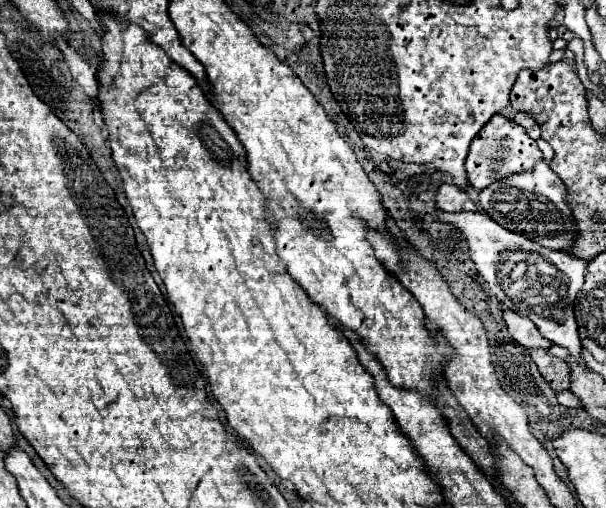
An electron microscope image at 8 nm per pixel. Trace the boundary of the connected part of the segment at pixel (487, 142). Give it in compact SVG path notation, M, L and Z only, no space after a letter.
M496 114L484 126L484 130L480 130L480 134L476 134L476 138L470 144L470 152L468 152L468 158L466 158L468 182L476 190L484 190L490 184L494 184L496 180L532 170L540 160L542 160L542 152L540 152L536 140L532 140L528 136L528 132L520 124L516 124L514 120L510 120L502 114Z

